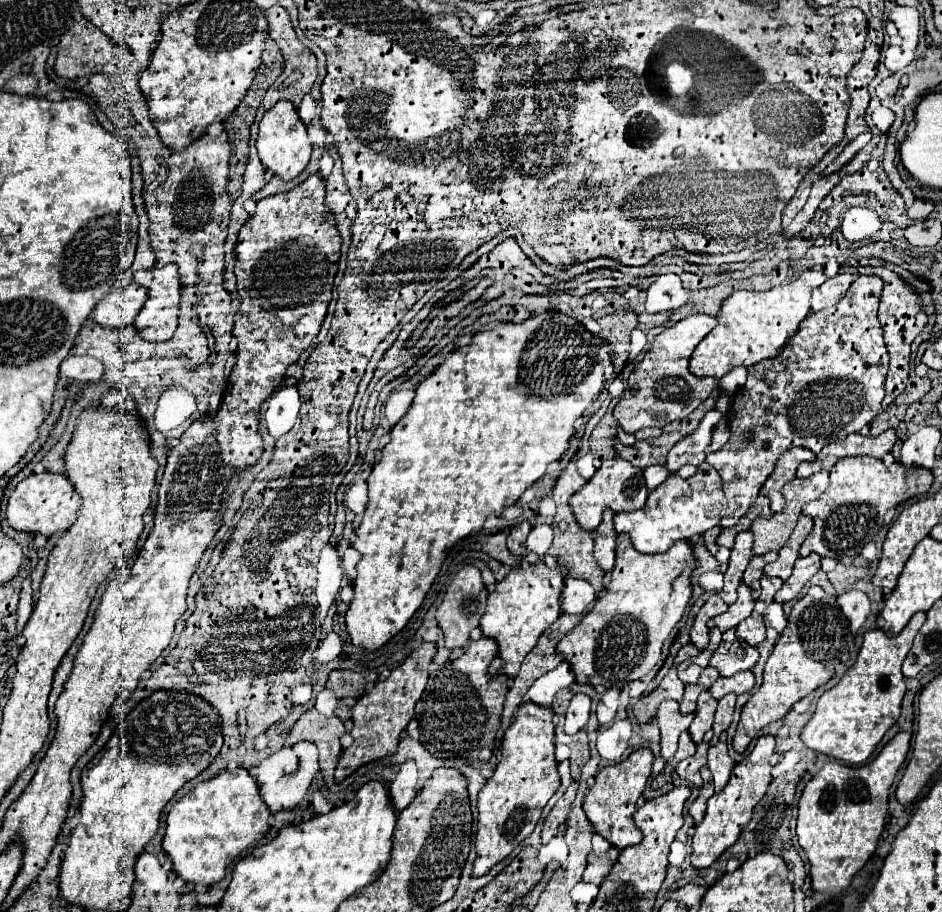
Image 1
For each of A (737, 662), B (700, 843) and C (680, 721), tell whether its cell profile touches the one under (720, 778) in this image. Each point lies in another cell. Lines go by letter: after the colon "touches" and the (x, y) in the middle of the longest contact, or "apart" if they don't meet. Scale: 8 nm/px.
A: apart
B: touches (727, 781)
C: apart

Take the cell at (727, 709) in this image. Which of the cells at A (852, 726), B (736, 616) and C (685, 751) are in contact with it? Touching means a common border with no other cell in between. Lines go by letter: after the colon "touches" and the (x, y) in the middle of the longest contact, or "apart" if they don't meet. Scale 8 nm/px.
A: apart
B: apart
C: apart

